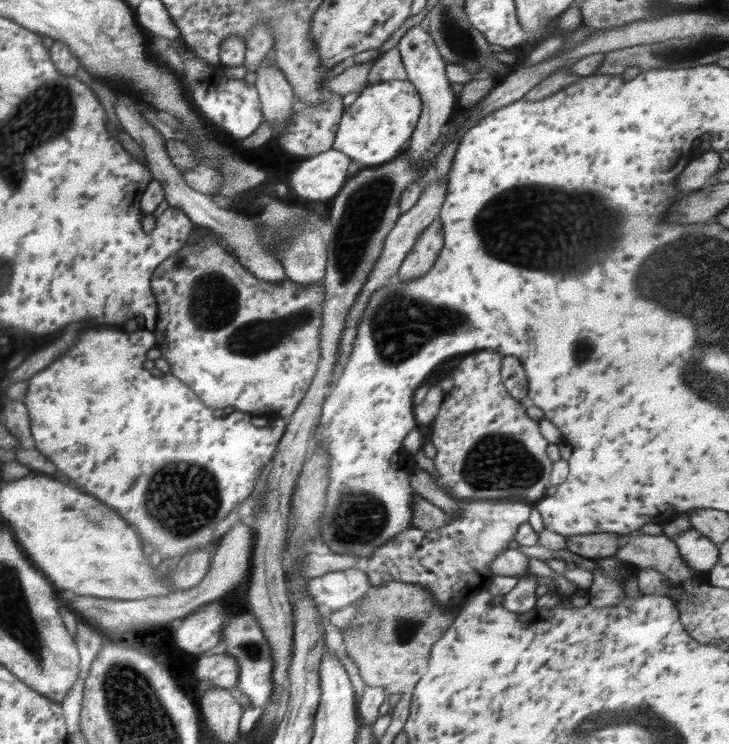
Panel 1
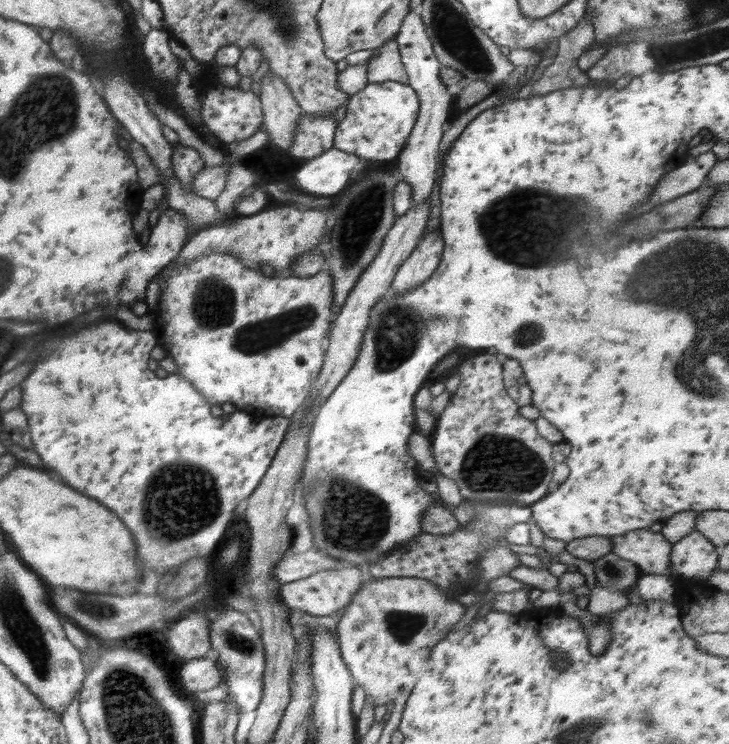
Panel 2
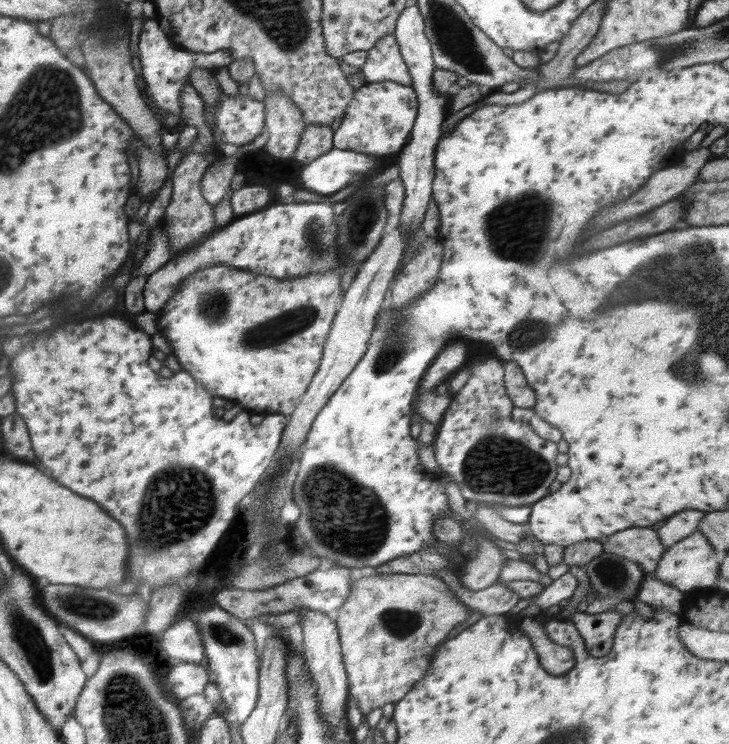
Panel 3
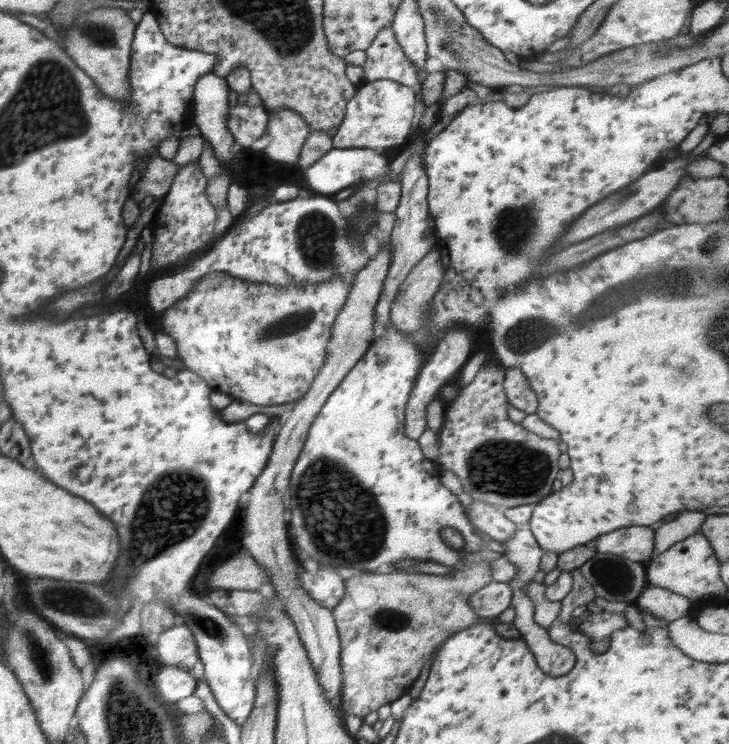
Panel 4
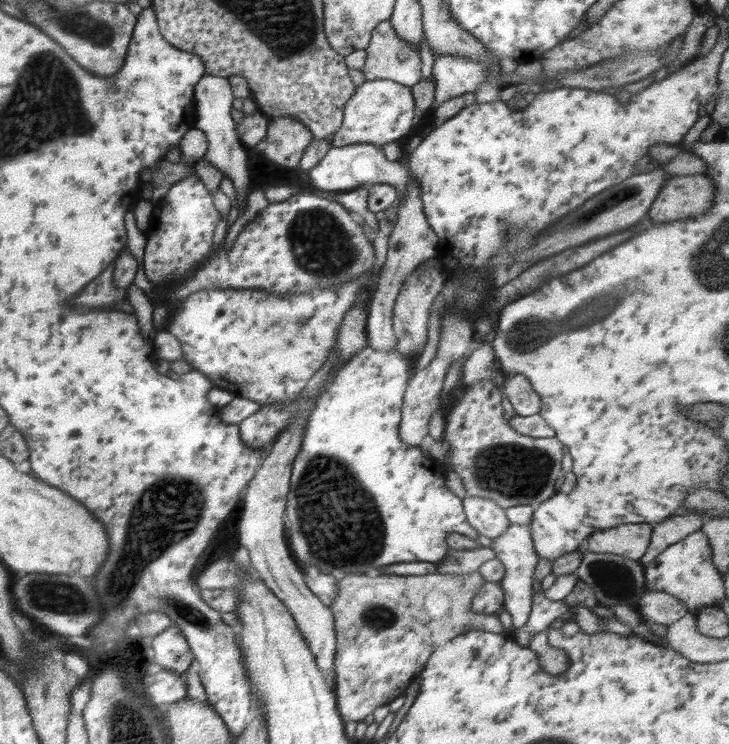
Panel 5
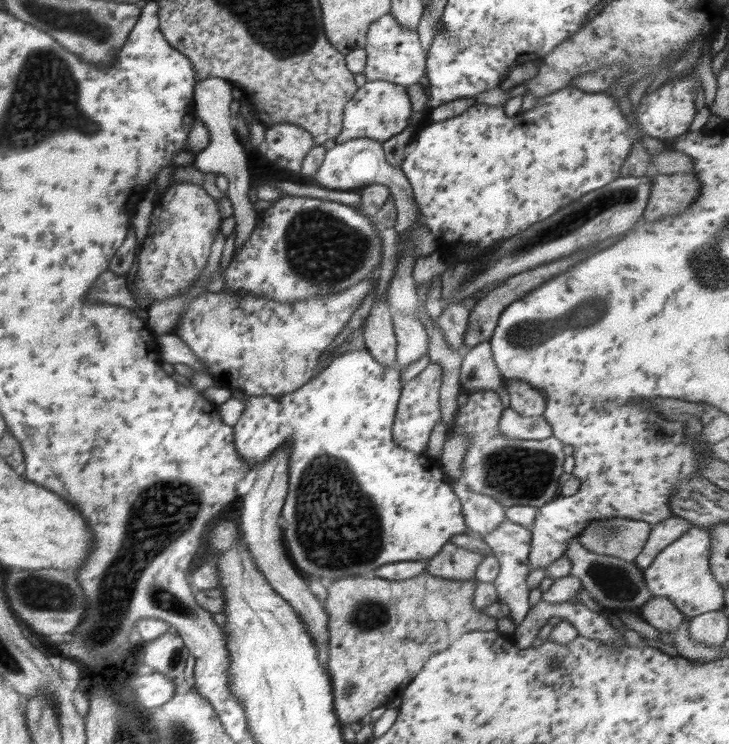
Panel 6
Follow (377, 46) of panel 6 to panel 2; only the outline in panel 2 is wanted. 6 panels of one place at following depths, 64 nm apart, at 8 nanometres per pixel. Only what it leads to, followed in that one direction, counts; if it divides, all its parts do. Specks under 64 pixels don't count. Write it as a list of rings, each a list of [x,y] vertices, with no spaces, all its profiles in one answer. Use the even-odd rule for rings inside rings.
[[[389,39],[373,50],[372,58],[367,62],[367,79],[372,84],[387,80],[407,84],[409,80],[396,40]]]

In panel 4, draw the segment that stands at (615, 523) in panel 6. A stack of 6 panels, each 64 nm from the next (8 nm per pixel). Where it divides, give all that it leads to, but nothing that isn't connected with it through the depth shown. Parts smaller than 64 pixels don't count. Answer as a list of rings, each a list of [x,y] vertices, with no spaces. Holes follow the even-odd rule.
[[[627,526],[602,533],[592,540],[598,553],[624,555],[628,560],[640,562],[644,566],[652,560],[655,531],[647,526]]]

